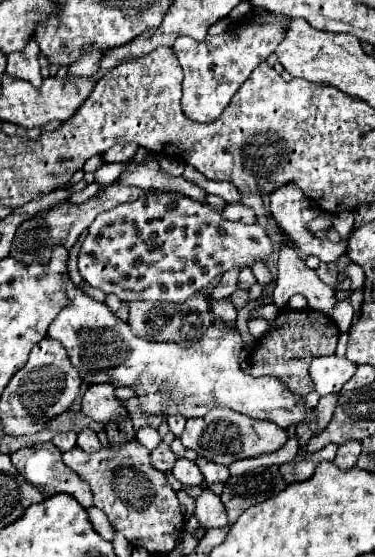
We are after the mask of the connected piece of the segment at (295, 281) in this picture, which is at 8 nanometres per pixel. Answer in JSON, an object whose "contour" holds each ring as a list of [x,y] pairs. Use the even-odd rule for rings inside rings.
{"contour":[[[286,240],[278,252],[278,280],[274,288],[274,304],[278,308],[286,306],[288,298],[302,294],[308,300],[308,308],[322,314],[332,314],[336,304],[336,292],[326,286],[314,270],[310,270],[304,260],[298,258],[298,252]]]}

